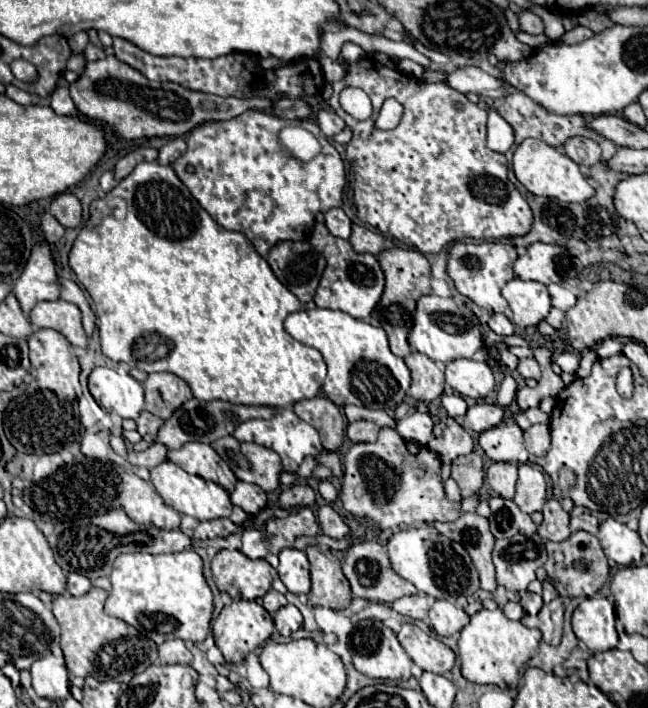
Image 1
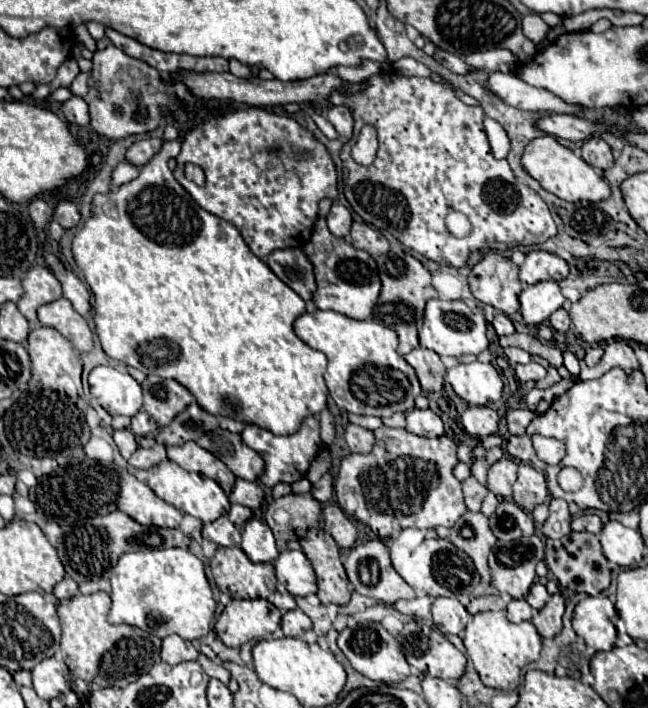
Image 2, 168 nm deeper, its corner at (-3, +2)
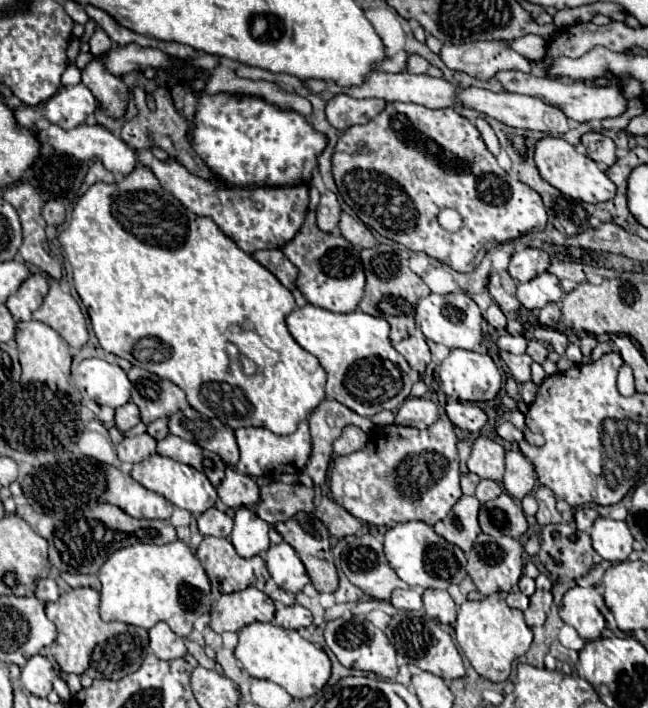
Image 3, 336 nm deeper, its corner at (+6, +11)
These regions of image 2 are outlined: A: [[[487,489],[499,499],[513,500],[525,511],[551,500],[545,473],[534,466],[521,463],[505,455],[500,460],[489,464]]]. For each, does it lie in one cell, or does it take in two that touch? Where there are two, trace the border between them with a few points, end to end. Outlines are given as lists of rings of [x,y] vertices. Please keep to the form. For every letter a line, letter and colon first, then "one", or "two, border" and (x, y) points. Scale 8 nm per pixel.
A: two, border (518, 462), (516, 477), (512, 486), (512, 498)

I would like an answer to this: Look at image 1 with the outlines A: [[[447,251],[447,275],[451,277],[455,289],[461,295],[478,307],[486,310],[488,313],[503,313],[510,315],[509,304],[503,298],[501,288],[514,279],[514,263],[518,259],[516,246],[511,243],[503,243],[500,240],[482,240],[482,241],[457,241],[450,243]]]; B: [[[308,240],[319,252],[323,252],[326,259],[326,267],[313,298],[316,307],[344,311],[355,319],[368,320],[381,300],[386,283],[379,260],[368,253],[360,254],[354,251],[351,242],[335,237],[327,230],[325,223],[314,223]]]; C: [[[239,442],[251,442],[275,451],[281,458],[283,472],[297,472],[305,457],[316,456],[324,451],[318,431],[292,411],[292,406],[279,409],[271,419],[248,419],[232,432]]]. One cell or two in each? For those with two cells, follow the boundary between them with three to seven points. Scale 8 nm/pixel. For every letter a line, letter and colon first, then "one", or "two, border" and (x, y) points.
A: one
B: one
C: one

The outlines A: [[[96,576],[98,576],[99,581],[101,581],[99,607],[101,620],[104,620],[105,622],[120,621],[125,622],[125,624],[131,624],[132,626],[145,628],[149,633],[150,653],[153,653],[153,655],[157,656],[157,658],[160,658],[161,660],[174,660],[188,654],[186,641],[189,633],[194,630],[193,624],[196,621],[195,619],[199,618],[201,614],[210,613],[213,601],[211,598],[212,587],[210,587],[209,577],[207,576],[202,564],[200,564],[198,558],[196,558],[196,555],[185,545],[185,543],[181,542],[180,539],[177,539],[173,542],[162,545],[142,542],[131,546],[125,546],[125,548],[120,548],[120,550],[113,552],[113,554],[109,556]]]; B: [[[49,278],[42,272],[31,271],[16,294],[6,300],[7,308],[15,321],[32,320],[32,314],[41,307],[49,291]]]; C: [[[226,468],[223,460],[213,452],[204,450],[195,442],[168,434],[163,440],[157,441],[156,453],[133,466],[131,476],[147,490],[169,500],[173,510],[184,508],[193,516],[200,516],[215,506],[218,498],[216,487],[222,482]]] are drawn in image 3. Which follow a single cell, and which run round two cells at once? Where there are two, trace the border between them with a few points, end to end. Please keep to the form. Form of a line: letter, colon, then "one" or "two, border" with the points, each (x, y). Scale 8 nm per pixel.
A: two, border (147, 630), (158, 621), (164, 621), (178, 635), (186, 638)
B: one
C: two, border (156, 453), (166, 455), (198, 469), (215, 487)

